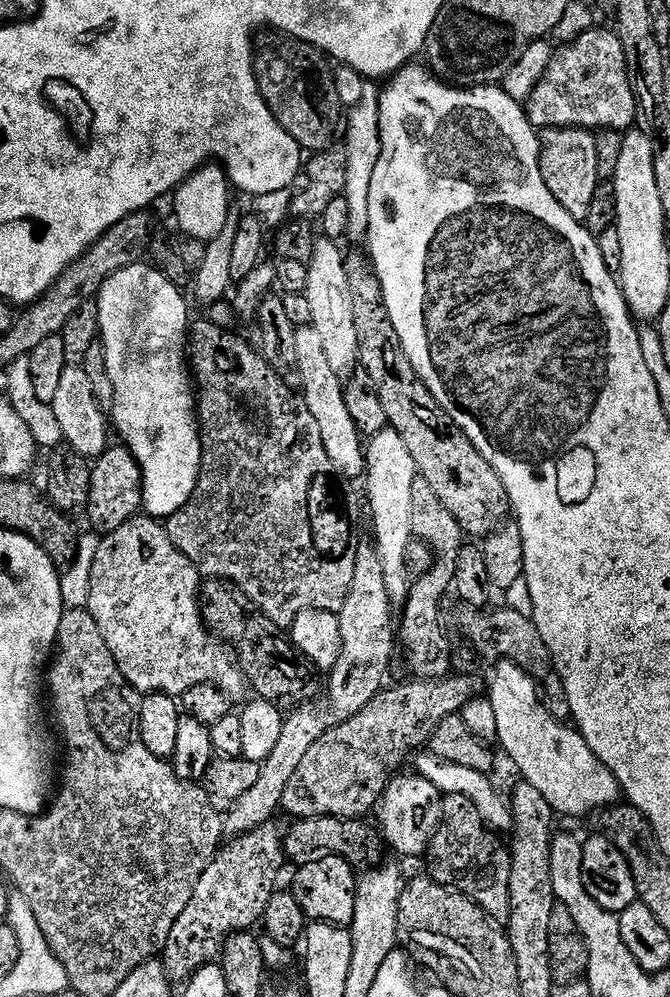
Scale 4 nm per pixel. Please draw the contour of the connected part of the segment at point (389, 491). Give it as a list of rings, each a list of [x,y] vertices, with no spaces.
[[[392,427],[371,437],[366,444],[366,508],[372,511],[375,523],[376,544],[374,550],[382,562],[382,572],[386,574],[386,592],[390,594],[393,606],[403,606],[408,601],[410,577],[406,570],[406,546],[413,540],[410,517],[414,498],[414,482],[418,478],[416,463],[406,450],[406,442]]]

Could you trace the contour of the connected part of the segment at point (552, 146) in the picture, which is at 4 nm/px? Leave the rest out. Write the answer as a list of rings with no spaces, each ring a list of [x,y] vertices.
[[[550,128],[540,142],[540,169],[546,190],[562,202],[562,210],[575,220],[583,221],[590,211],[594,190],[601,184],[598,174],[598,146],[596,137],[587,128]]]

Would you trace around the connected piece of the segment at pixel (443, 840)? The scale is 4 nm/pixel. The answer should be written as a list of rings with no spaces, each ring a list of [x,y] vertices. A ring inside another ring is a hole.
[[[463,794],[444,796],[438,808],[440,825],[428,843],[427,875],[437,884],[445,884],[470,897],[494,922],[510,918],[510,862],[511,851],[499,835],[487,827],[478,814],[478,806]],[[500,839],[500,840],[499,840]]]

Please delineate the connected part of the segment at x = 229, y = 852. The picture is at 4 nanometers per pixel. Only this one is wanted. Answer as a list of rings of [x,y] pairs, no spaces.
[[[272,822],[263,824],[225,843],[206,866],[202,878],[198,878],[194,886],[190,902],[186,902],[186,910],[178,914],[178,922],[174,922],[170,938],[166,938],[162,949],[164,973],[169,981],[191,980],[198,969],[219,957],[231,933],[255,929],[255,924],[257,927],[263,921],[266,902],[270,902],[277,887],[280,867],[286,864],[284,838],[281,829],[274,825]]]

